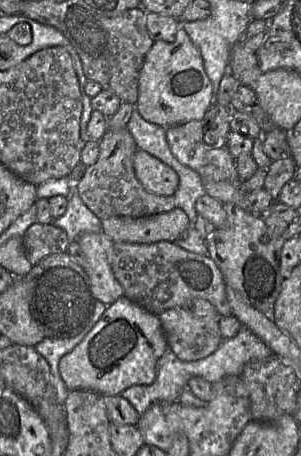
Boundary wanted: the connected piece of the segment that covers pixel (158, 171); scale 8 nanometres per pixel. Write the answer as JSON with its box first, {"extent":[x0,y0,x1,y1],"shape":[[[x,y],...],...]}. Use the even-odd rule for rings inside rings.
{"extent":[133,150,179,196],"shape":[[[136,150],[133,168],[144,189],[153,194],[173,196],[179,186],[179,176],[176,171],[146,151]]]}

